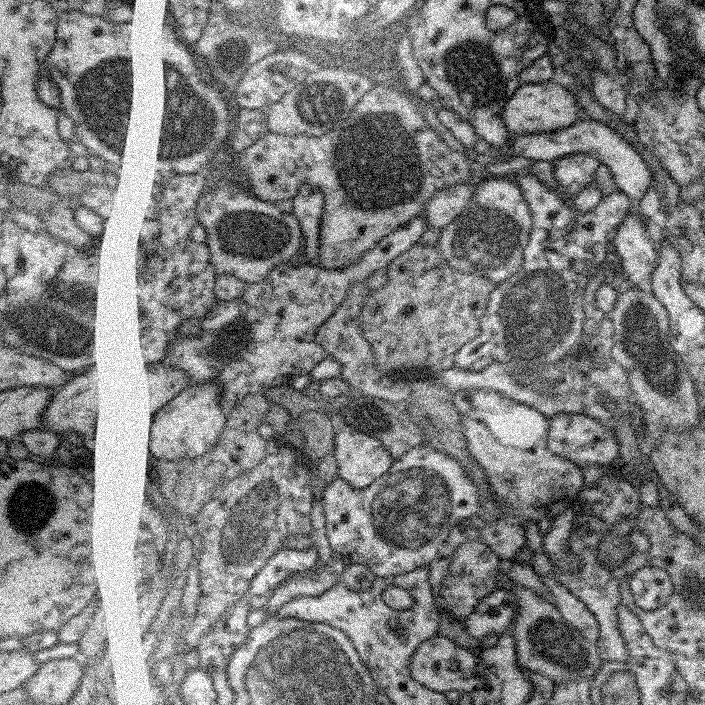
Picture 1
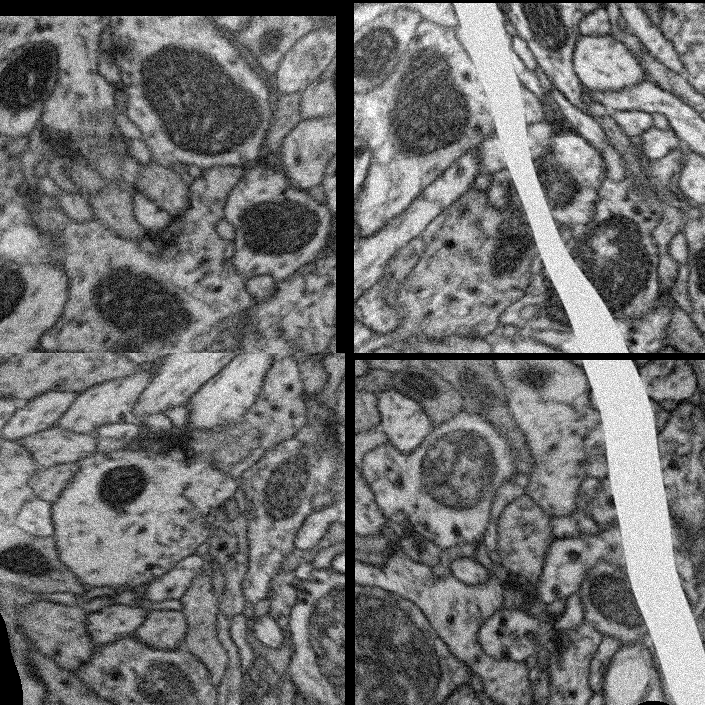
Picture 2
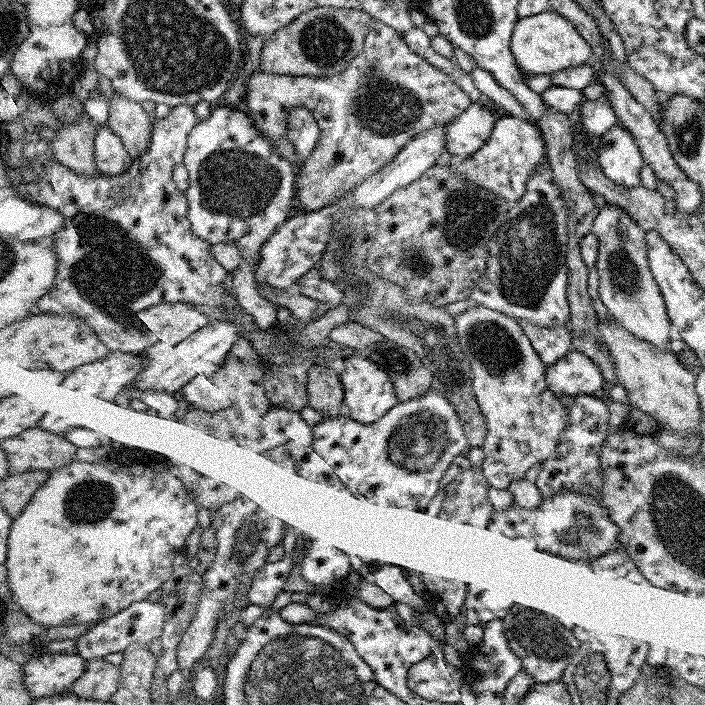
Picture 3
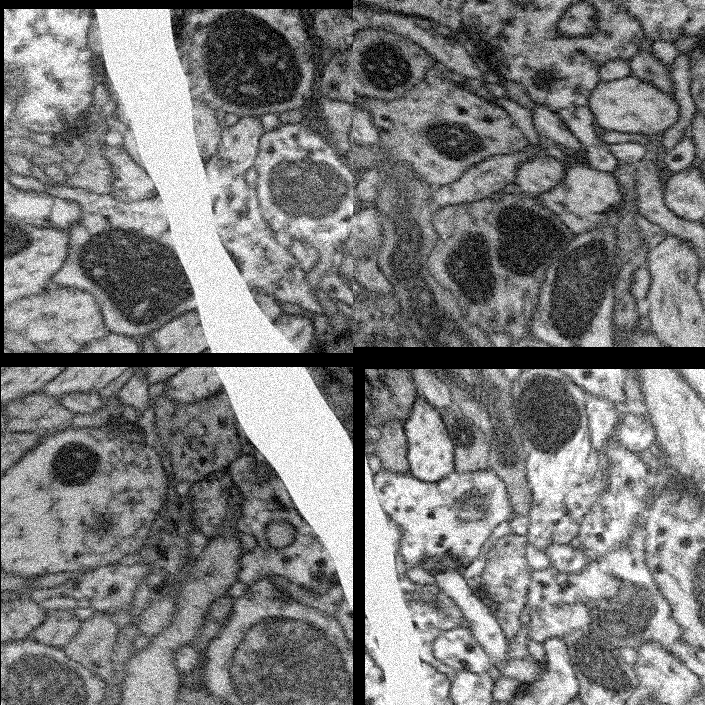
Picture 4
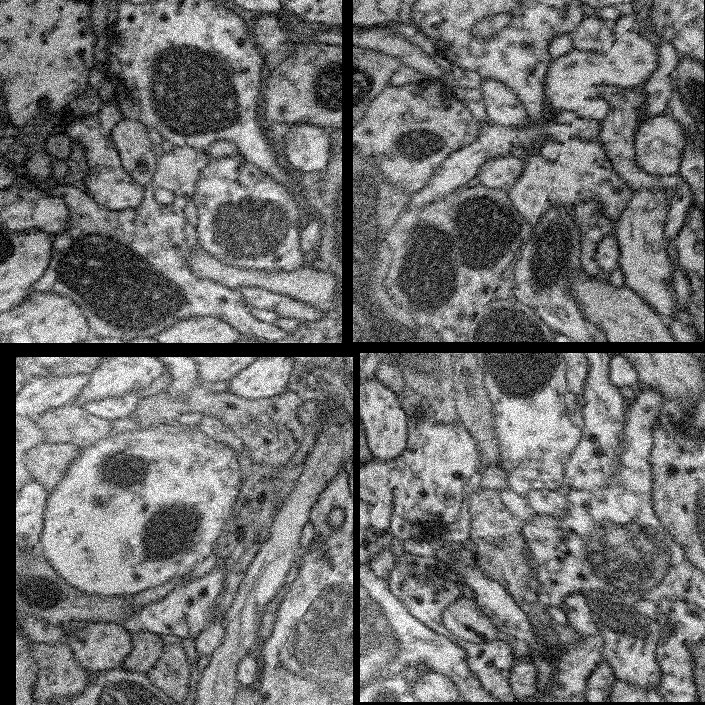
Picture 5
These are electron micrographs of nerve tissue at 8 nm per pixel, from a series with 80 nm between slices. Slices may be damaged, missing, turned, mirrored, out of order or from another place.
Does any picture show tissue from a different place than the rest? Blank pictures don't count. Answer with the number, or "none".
none

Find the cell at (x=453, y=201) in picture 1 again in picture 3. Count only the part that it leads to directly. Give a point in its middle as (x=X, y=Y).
(x=466, y=136)

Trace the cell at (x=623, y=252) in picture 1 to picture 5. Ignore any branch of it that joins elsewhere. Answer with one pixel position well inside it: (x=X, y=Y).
(x=659, y=144)

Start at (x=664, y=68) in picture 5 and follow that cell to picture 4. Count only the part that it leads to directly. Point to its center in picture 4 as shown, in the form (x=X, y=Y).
(x=679, y=159)

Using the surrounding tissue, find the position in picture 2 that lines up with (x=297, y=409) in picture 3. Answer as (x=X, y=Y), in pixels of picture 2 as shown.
(x=330, y=428)

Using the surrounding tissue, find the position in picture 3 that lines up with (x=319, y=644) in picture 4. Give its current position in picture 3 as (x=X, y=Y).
(x=327, y=661)

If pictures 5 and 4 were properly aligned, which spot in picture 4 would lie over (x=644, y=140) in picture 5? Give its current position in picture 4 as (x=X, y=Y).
(x=672, y=185)

